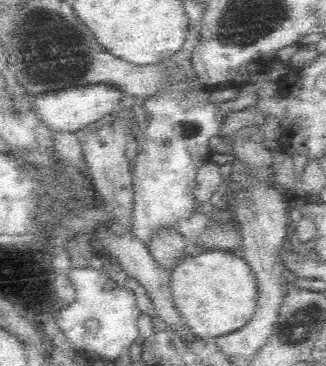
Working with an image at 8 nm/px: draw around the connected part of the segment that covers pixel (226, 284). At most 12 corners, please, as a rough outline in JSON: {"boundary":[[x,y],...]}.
{"boundary":[[239,253],[186,255],[170,292],[195,338],[245,327],[258,300]]}

